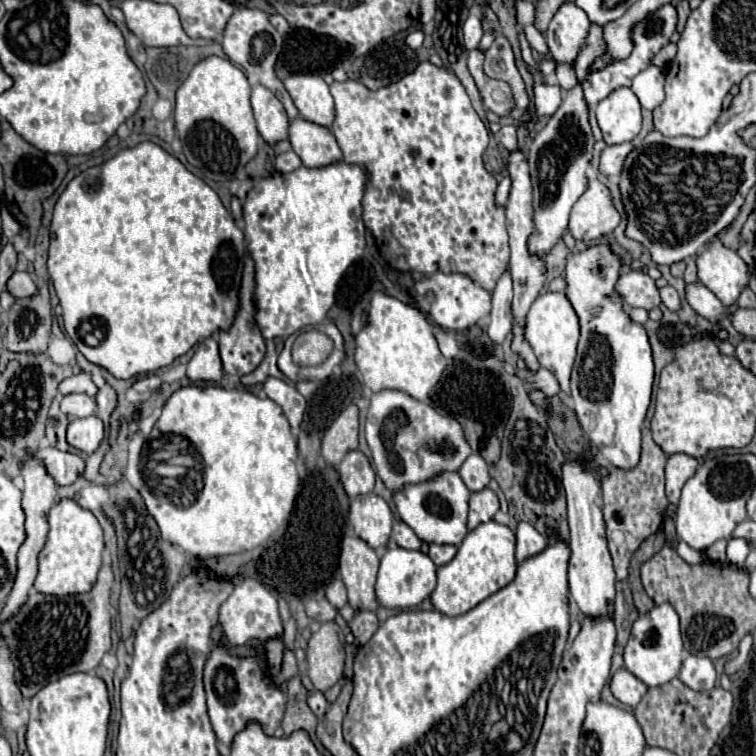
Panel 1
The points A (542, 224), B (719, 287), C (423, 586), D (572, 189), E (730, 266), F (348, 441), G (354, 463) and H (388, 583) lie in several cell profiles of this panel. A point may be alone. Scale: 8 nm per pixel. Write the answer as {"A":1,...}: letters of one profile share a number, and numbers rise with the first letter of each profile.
{"A":1,"B":2,"C":3,"D":1,"E":2,"F":4,"G":5,"H":3}

